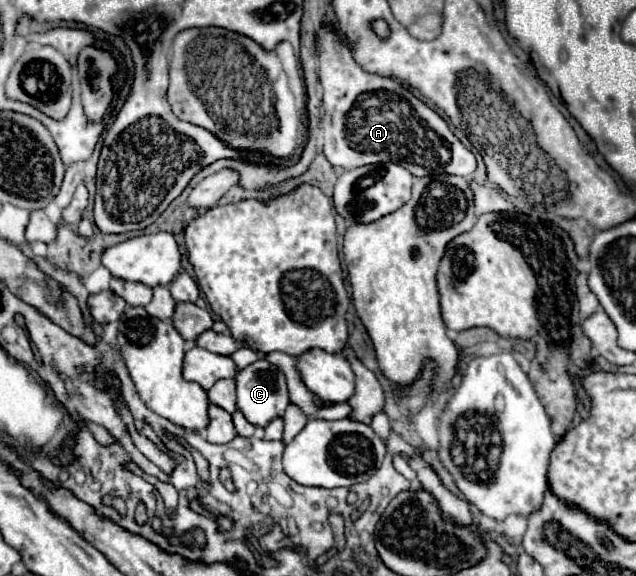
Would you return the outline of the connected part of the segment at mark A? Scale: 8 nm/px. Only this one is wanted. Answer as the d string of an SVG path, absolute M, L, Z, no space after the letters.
M323 29L319 37L319 75L325 109L325 121L321 125L323 135L327 137L323 153L333 167L355 169L369 163L395 161L407 167L415 177L425 177L427 173L475 175L477 157L453 135L443 117L399 81L363 71L353 59L353 53L333 31Z

